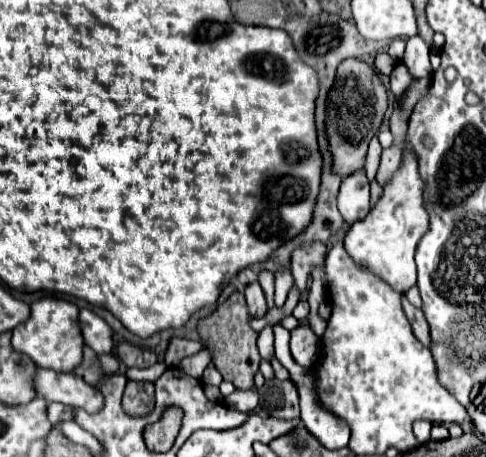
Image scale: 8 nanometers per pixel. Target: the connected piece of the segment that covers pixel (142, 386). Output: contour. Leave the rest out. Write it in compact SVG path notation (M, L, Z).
M129 381L123 395L123 409L131 417L141 417L151 413L155 407L155 389L153 383Z

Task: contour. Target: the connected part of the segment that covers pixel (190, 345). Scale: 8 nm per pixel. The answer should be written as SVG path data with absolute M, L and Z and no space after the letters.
M173 337L173 339L169 341L167 353L165 353L165 365L167 365L167 367L177 367L177 365L181 363L181 359L195 355L195 353L199 353L201 349L203 349L203 345L201 345L199 341L189 341L189 339Z

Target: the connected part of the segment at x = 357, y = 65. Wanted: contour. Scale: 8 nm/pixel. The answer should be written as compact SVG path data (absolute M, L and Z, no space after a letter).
M345 59L335 75L335 83L327 95L327 141L333 157L333 173L339 177L363 171L369 141L377 135L389 99L377 71L359 59Z

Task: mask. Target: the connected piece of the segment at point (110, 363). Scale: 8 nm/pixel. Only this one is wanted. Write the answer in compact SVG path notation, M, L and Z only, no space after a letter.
M101 355L101 357L99 357L99 361L101 361L101 365L103 365L103 371L105 371L107 375L113 375L113 373L117 373L120 361L117 357L115 357L115 355Z

